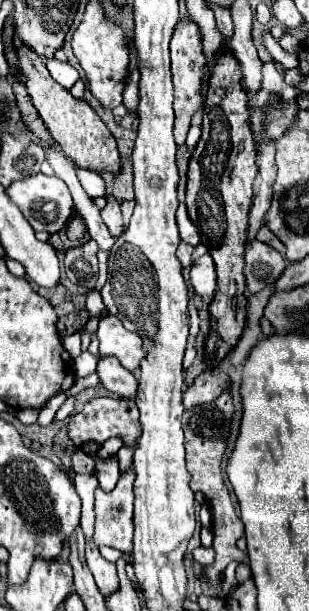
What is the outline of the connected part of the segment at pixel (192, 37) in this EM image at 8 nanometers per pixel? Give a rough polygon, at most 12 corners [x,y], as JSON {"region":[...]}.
{"region":[[186,17],[172,35],[174,137],[182,145],[200,109],[206,57]]}

